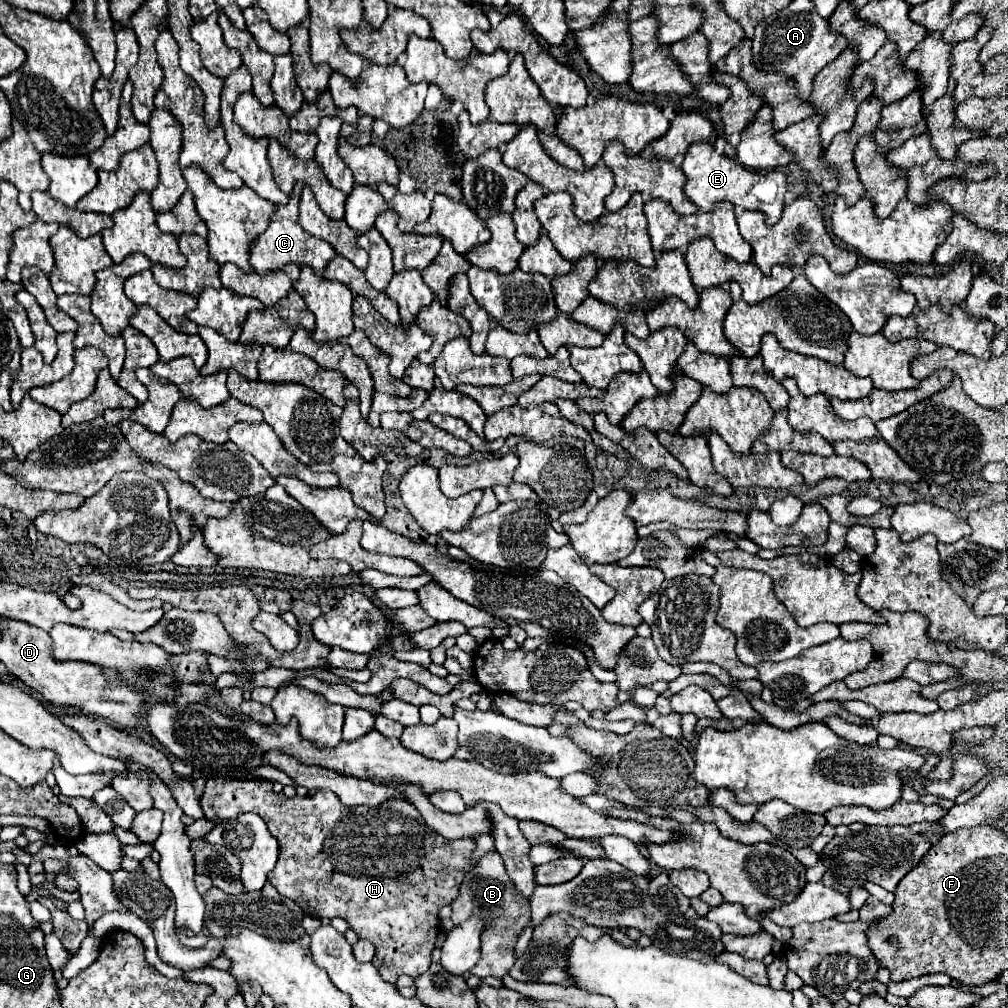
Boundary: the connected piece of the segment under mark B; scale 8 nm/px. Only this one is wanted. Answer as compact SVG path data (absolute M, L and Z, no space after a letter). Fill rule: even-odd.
M494 852L494 854L486 854L480 858L476 868L472 868L468 872L468 876L464 878L464 884L460 886L460 894L452 900L450 908L452 908L450 918L454 924L464 922L472 914L478 914L482 918L492 918L492 926L488 926L486 932L482 934L482 958L470 972L478 978L508 976L516 961L514 955L516 940L518 940L522 928L530 922L530 908L528 908L528 898L524 894L520 894L516 890L514 882L508 878L508 872L506 872L506 866L504 866L504 860L500 858L500 854Z

